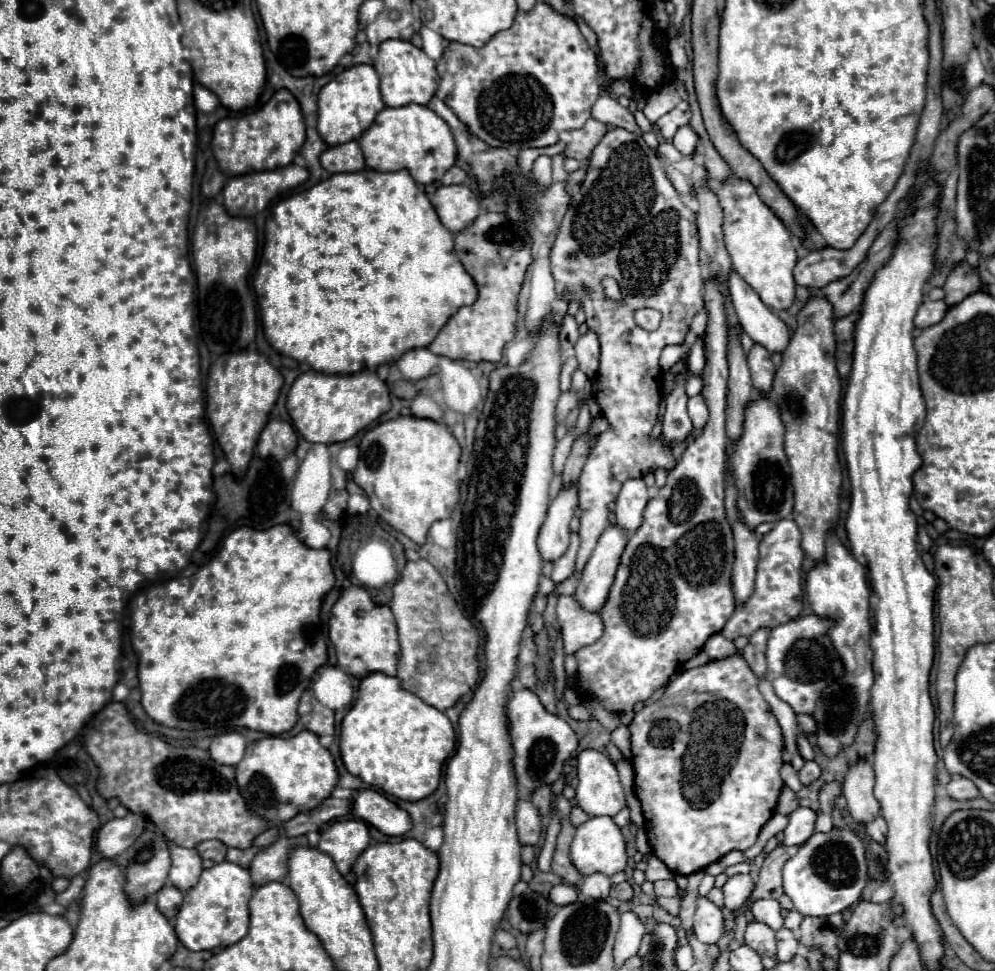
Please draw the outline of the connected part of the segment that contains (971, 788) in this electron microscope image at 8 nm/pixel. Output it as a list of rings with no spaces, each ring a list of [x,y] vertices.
[[[955,775],[949,783],[947,783],[947,795],[957,799],[957,801],[965,801],[965,799],[975,799],[979,797],[979,789],[975,787],[975,783],[967,777],[959,777]]]

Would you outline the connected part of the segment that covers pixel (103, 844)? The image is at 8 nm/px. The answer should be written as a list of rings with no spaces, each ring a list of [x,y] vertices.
[[[127,813],[121,819],[111,819],[97,831],[97,851],[101,857],[113,859],[123,853],[127,847],[135,843],[135,839],[145,829],[145,815],[143,813]]]

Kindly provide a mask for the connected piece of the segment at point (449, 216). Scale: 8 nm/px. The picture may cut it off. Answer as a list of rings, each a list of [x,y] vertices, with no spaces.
[[[441,185],[435,191],[433,205],[441,223],[451,233],[459,233],[459,229],[471,225],[471,221],[475,221],[475,217],[481,213],[477,195],[467,185]]]

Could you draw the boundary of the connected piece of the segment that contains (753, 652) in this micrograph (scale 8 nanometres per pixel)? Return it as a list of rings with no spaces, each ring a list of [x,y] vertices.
[[[761,627],[757,629],[751,637],[749,637],[749,643],[747,647],[741,651],[743,659],[749,663],[749,667],[753,669],[753,673],[757,677],[765,675],[765,649],[767,649],[767,637],[769,637],[769,629],[767,627]]]

